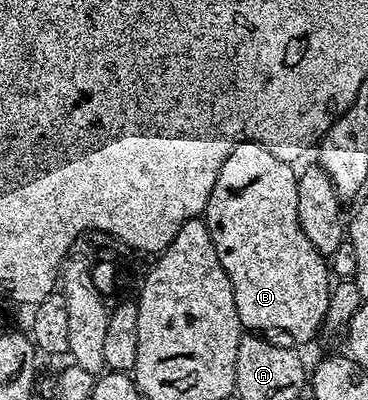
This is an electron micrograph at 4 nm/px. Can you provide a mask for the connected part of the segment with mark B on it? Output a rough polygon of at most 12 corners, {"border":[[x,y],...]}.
{"border":[[256,142],[221,164],[205,221],[239,323],[323,330],[328,259],[297,170]]}

